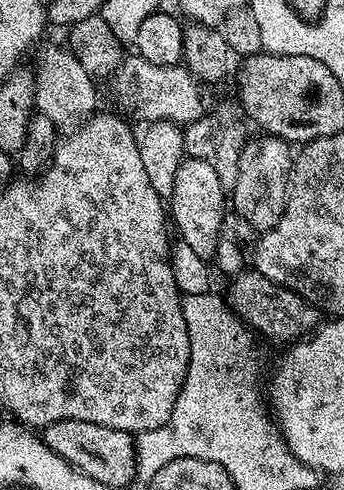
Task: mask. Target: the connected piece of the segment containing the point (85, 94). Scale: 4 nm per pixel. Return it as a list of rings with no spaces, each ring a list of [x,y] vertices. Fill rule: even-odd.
[[[67,47],[39,49],[34,75],[36,78],[36,108],[39,115],[50,118],[58,130],[71,130],[80,127],[89,116],[97,111],[96,84],[94,76],[82,68]]]

